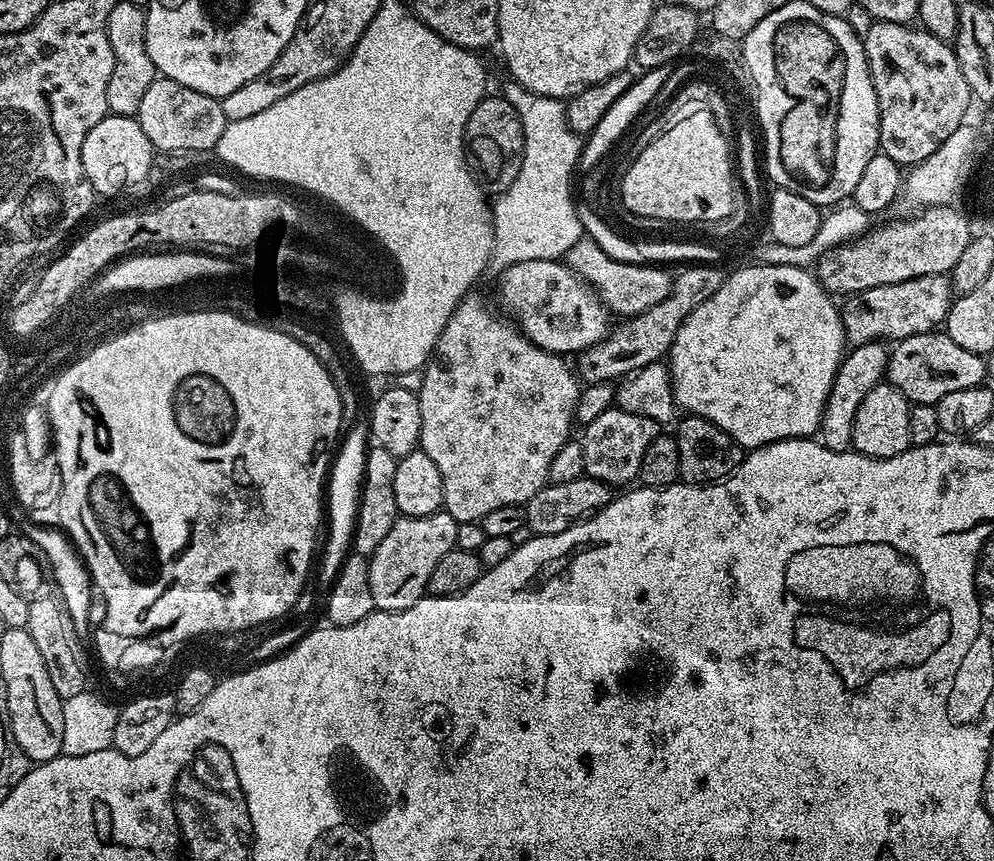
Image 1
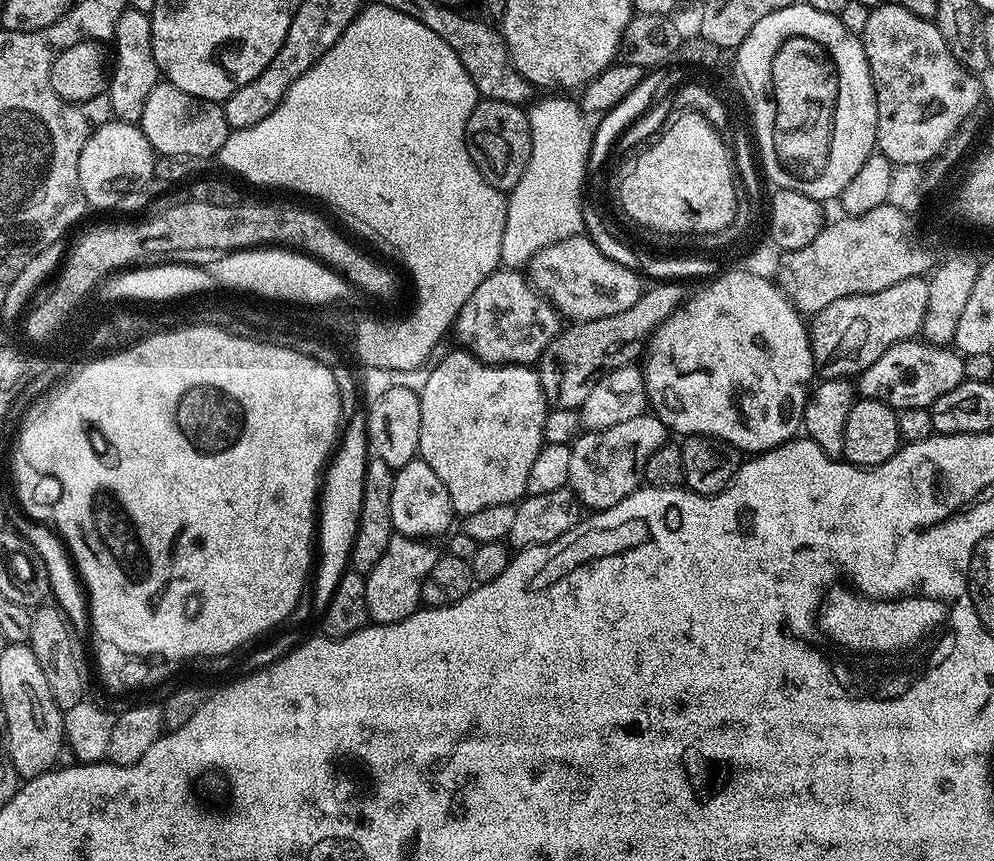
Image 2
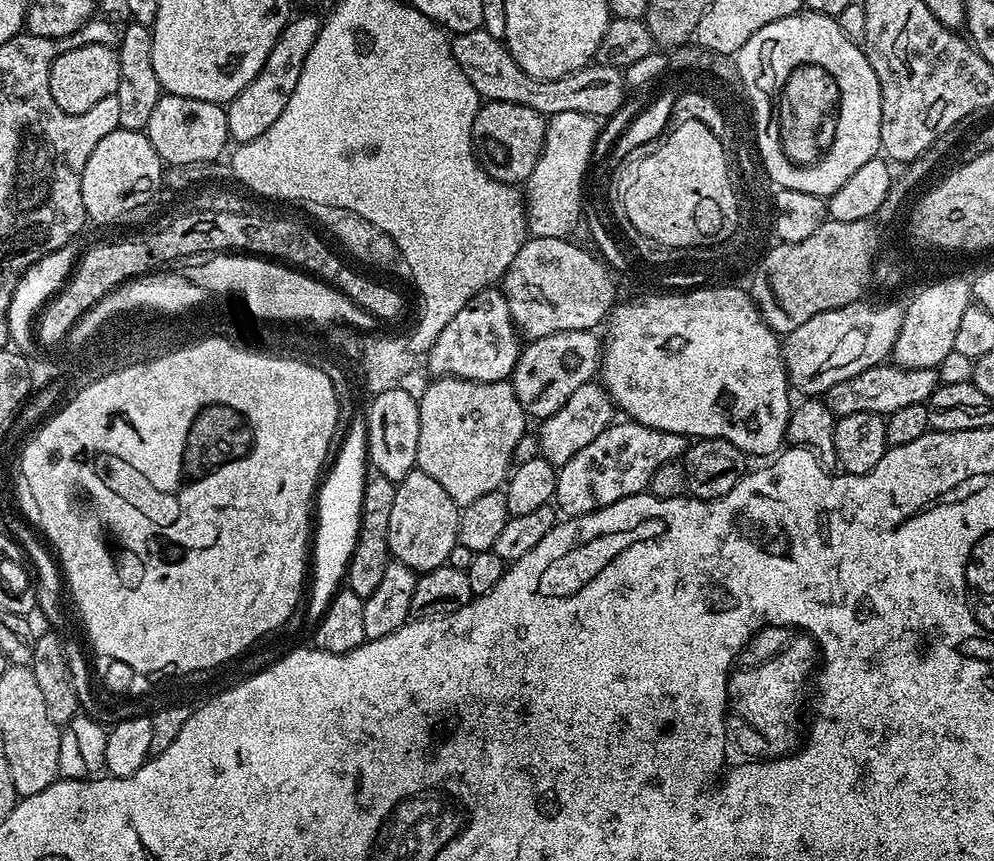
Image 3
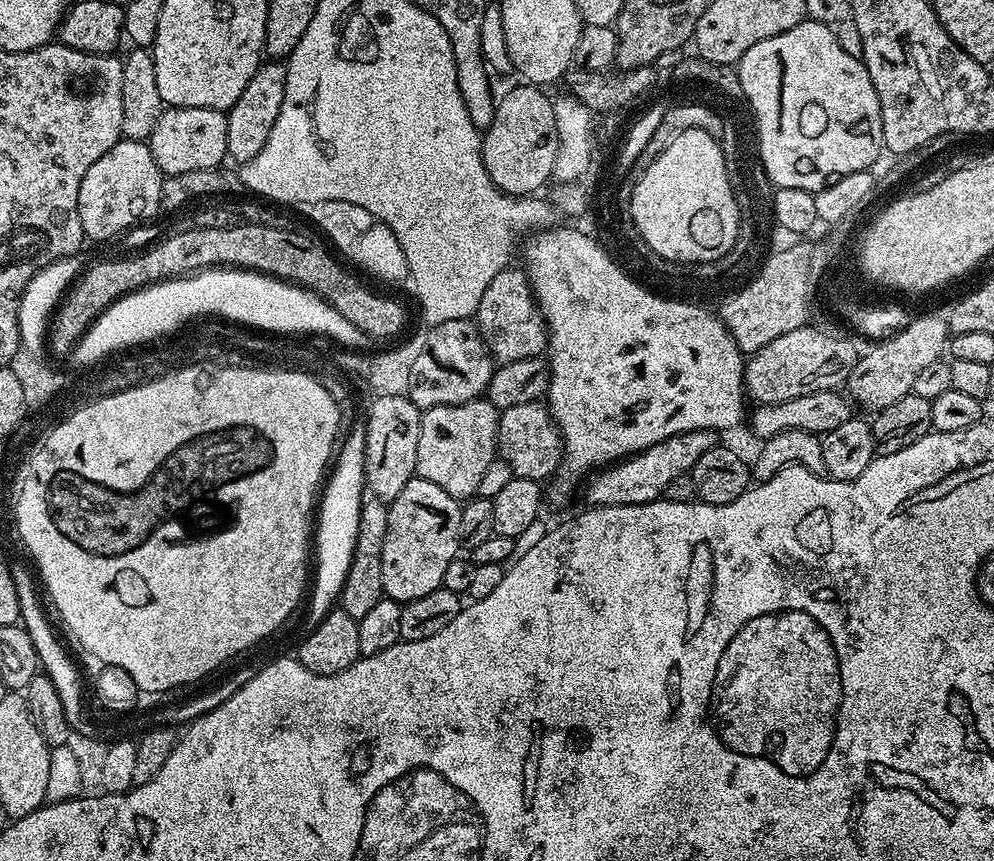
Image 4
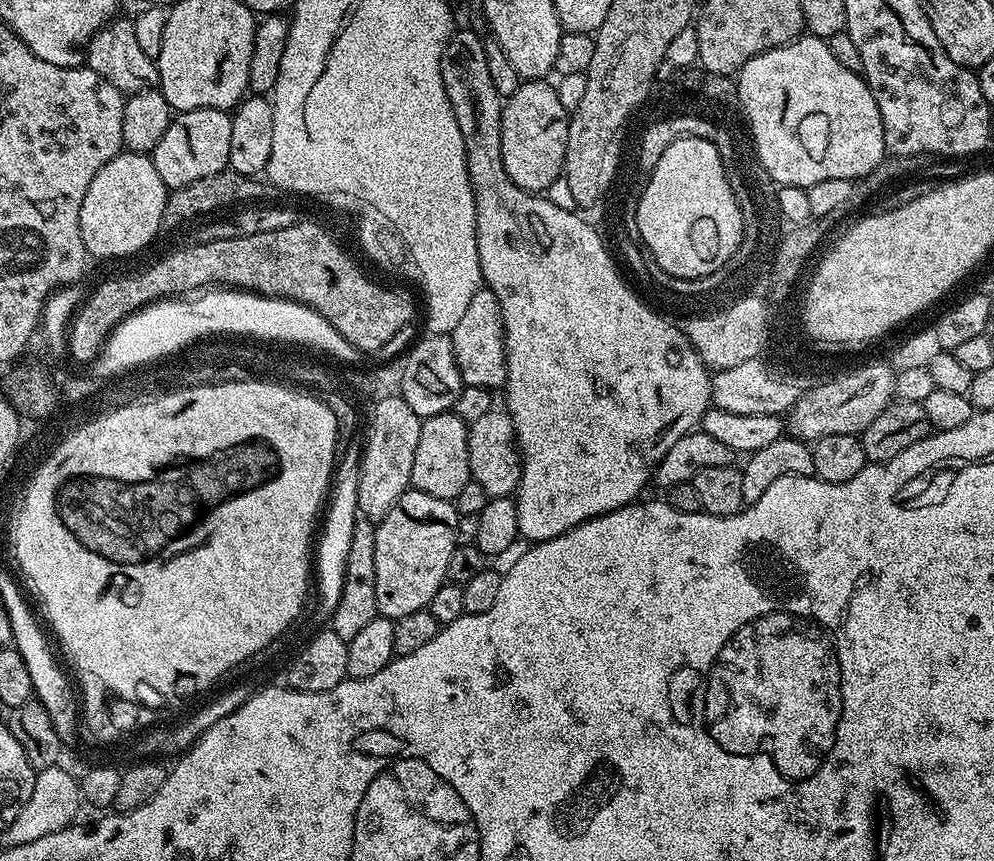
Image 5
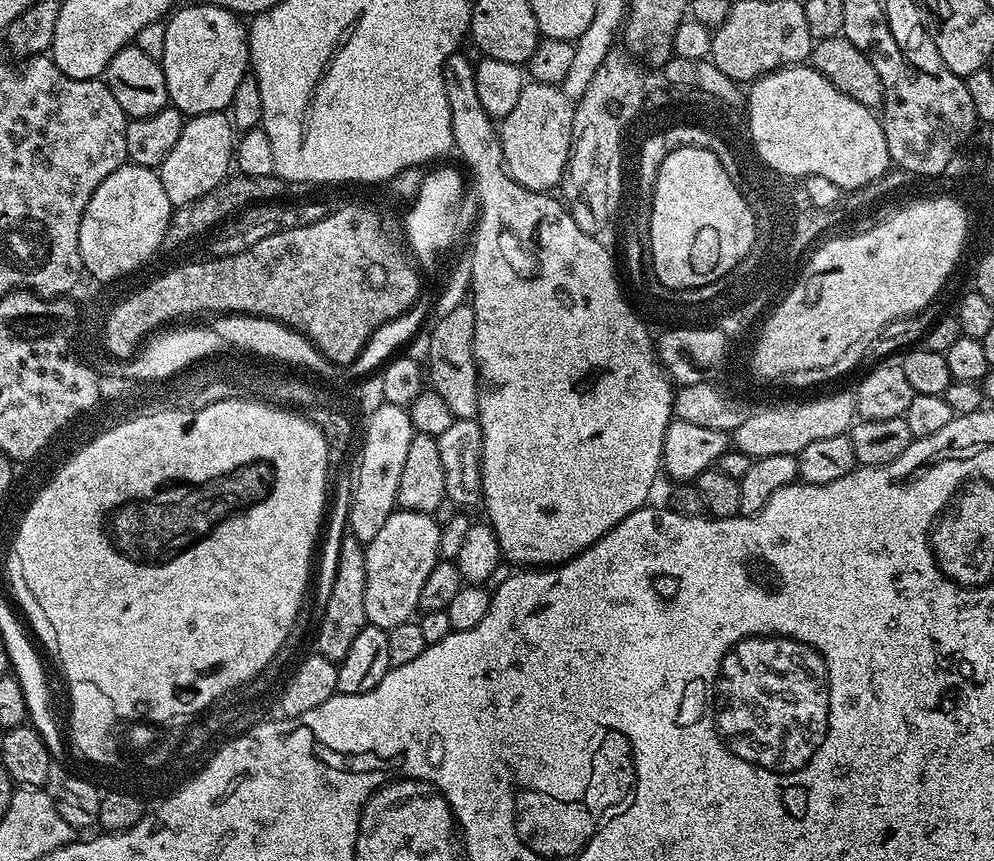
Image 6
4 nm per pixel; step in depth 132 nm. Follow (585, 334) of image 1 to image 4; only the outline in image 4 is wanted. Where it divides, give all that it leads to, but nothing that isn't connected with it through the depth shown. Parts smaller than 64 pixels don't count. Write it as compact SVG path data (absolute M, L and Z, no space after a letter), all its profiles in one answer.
M475 319L434 324L429 330L425 349L414 362L406 395L421 410L470 402L487 393L493 371L492 354Z

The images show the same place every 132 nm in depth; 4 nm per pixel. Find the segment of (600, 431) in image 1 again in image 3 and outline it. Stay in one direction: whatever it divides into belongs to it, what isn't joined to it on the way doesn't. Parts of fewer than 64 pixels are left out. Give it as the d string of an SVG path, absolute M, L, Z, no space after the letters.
M627 418L621 421L621 424L609 424L598 438L594 438L594 442L582 446L570 462L559 465L554 504L565 517L585 516L614 502L622 502L622 498L641 495L650 478L654 478L654 470L658 470L658 466L680 460L688 450L690 440L683 432L647 428L637 420Z

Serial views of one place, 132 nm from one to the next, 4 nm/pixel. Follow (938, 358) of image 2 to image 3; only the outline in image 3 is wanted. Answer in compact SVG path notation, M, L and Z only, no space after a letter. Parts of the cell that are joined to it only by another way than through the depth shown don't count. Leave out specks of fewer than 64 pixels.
M885 362L854 374L854 378L846 378L846 382L834 382L822 399L837 418L846 414L878 414L886 418L894 410L902 410L902 406L927 404L937 387L937 369L902 368Z

